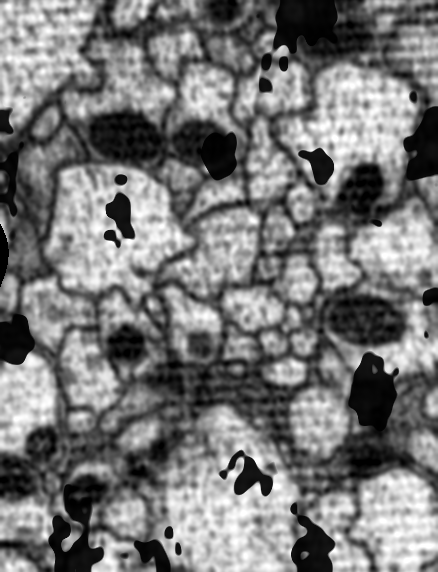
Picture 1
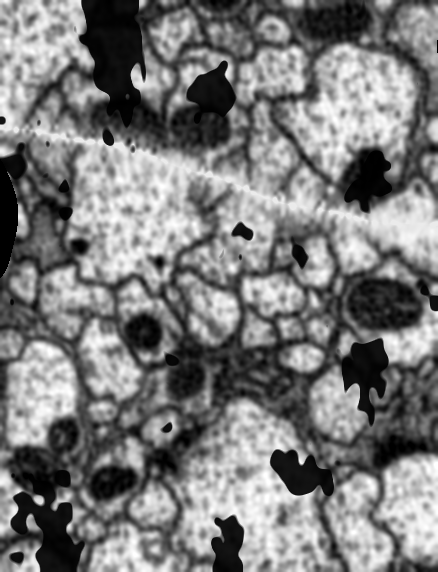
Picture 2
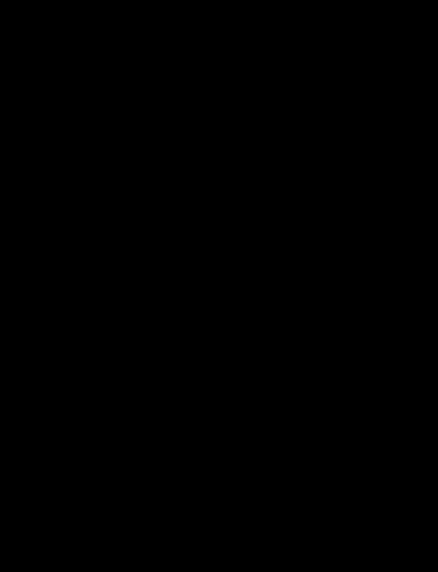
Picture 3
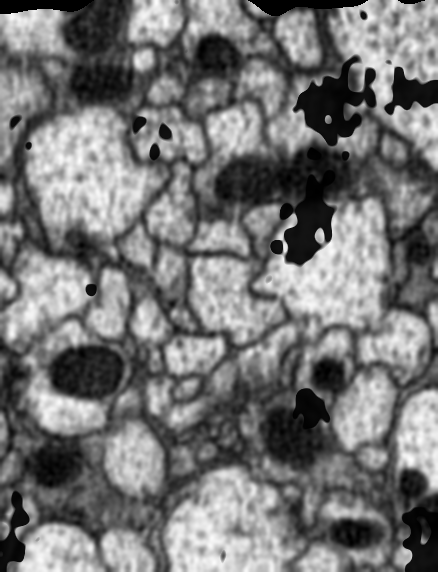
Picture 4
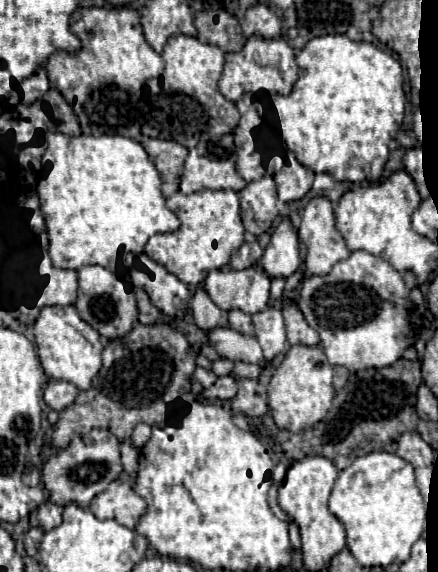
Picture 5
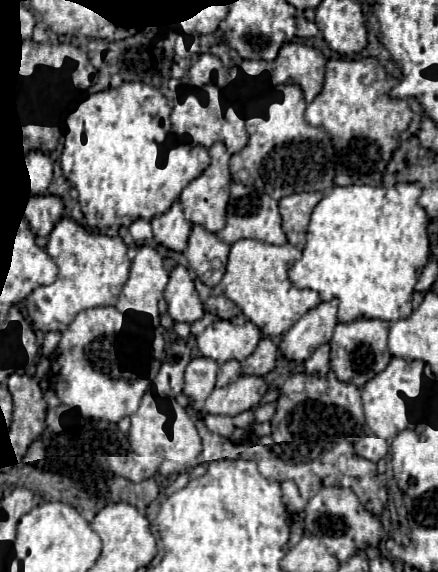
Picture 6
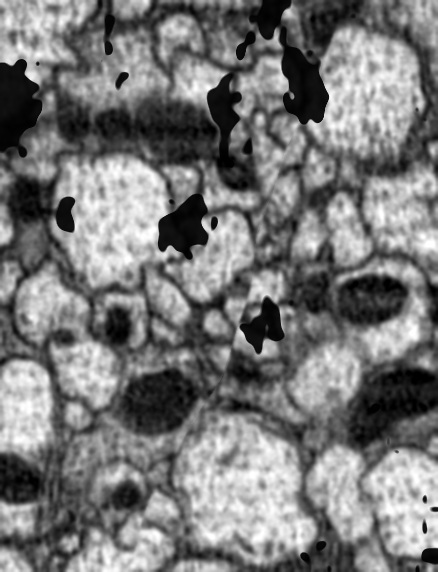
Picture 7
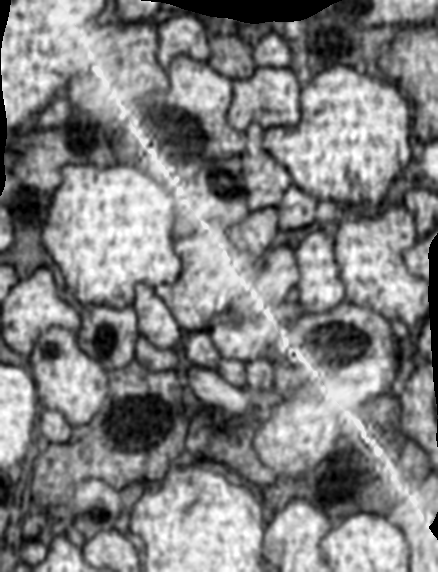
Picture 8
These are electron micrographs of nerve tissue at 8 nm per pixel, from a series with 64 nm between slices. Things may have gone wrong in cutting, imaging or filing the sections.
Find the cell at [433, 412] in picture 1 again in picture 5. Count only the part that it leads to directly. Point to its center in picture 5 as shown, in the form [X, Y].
[428, 408]

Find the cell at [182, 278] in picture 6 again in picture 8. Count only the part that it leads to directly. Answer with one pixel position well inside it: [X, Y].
[281, 272]

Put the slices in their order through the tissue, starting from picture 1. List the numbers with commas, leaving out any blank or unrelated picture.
1, 2, 4, 5, 6, 7, 8

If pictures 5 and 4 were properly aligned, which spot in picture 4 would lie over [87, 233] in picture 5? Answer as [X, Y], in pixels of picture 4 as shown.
[342, 293]

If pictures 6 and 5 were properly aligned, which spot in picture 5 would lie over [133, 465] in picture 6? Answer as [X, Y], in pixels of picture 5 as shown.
[299, 412]

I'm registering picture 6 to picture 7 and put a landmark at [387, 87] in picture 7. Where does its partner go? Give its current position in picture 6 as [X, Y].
[99, 142]

